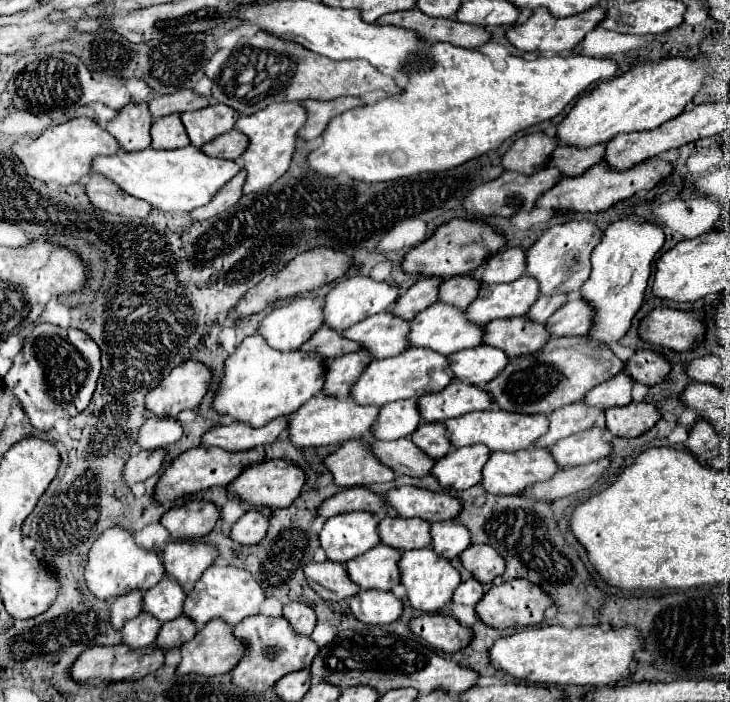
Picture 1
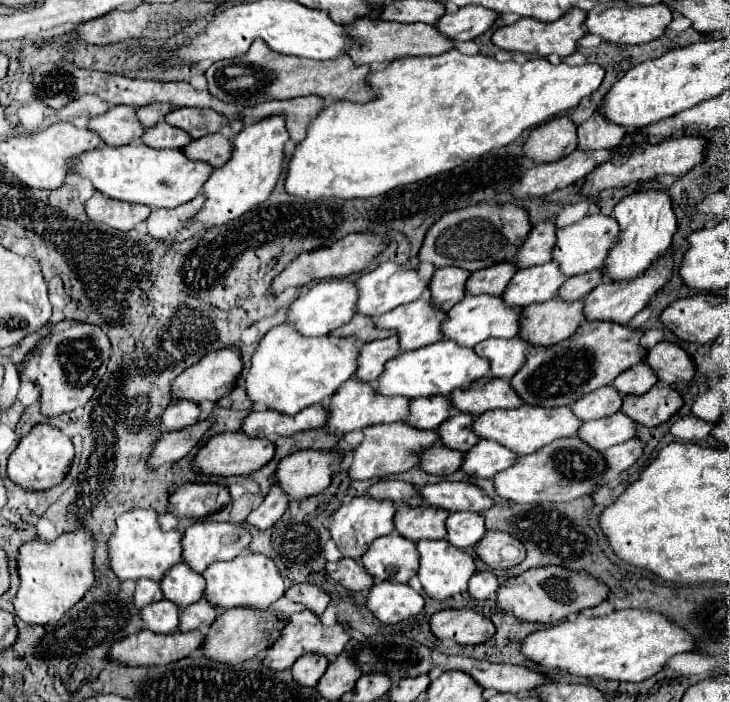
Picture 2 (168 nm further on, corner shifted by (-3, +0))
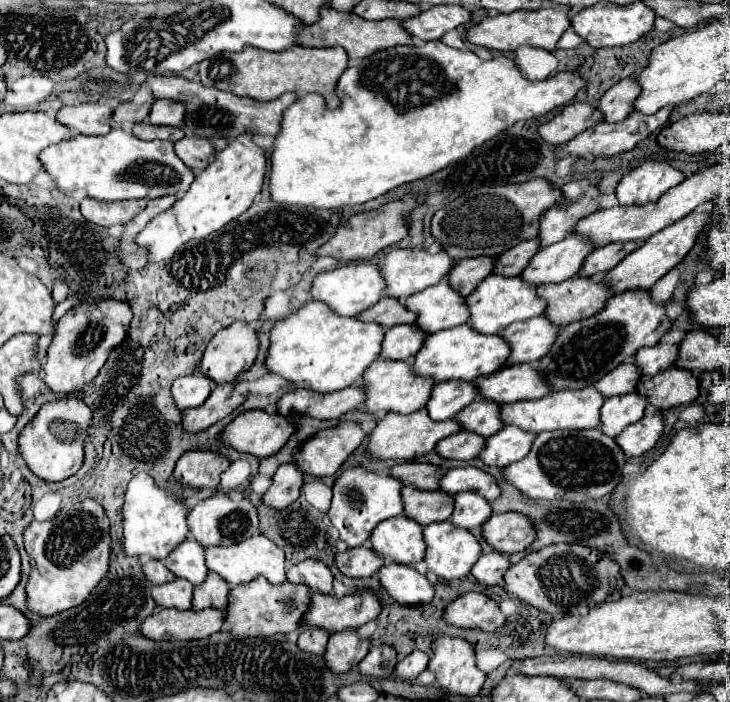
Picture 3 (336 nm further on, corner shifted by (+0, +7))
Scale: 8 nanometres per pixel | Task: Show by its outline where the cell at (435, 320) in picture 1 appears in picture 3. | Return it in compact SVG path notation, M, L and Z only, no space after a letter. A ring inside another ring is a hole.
M490 274L488 278L484 278L484 282L480 282L480 286L476 286L476 290L466 298L466 302L470 310L468 326L478 334L498 334L504 326L540 316L546 310L546 302L536 296L536 286L522 282L522 278L518 276L506 278Z

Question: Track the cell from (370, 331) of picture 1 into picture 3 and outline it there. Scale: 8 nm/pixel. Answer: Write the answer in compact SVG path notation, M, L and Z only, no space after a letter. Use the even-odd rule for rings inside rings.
M446 280L406 298L404 306L416 314L416 326L424 334L454 328L468 322L468 308L464 298L454 292Z

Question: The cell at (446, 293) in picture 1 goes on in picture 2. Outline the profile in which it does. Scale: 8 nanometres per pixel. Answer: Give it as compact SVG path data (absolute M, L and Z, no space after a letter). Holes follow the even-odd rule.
M511 261L497 263L487 269L479 269L467 279L467 293L471 293L471 295L475 295L475 293L503 295L505 287L513 279L515 271L517 271L517 265Z

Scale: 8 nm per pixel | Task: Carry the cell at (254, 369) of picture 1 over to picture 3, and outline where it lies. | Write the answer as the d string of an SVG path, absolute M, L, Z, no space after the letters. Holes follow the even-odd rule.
M308 302L294 314L274 322L264 366L268 372L286 378L294 388L318 394L342 390L358 382L362 372L378 358L382 334L384 330L374 322L342 318L322 302Z

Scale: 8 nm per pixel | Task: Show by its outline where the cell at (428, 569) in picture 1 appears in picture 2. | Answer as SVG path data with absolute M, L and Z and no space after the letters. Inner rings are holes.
M435 539L435 541L419 541L417 551L421 553L421 567L417 571L423 589L433 599L449 599L455 593L467 591L467 581L475 573L475 559L465 549L453 547L447 539Z

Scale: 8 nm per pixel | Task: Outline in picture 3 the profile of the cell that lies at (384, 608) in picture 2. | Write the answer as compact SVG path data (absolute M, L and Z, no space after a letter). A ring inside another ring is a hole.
M386 562L378 572L380 586L402 606L426 604L434 596L432 584L424 574L418 574L410 566L400 566L394 562Z

